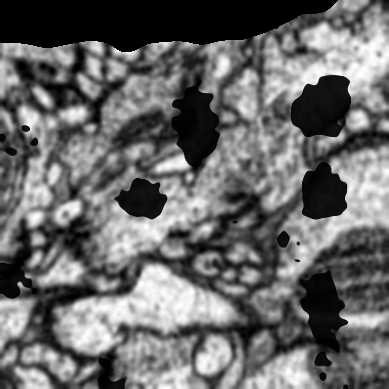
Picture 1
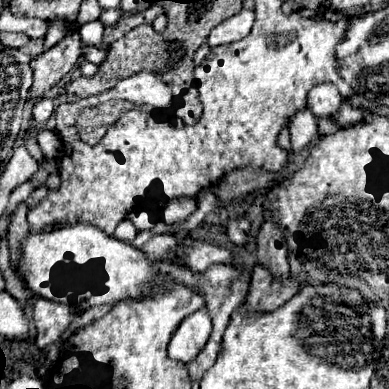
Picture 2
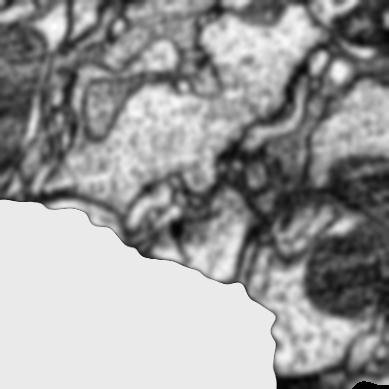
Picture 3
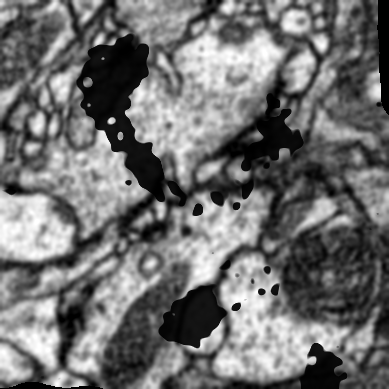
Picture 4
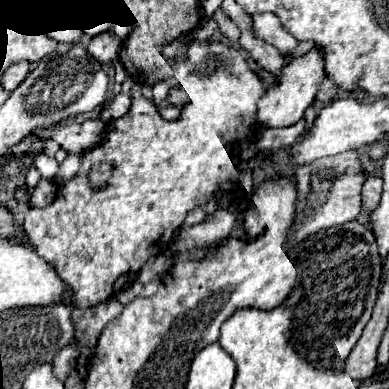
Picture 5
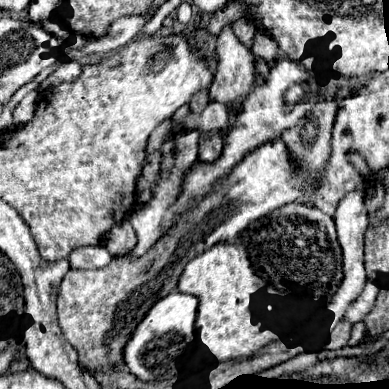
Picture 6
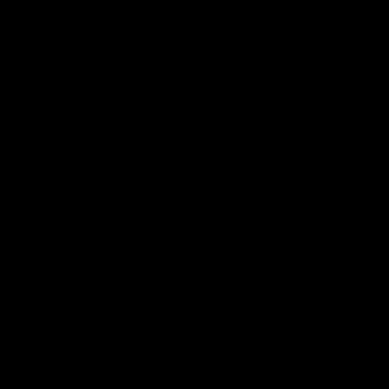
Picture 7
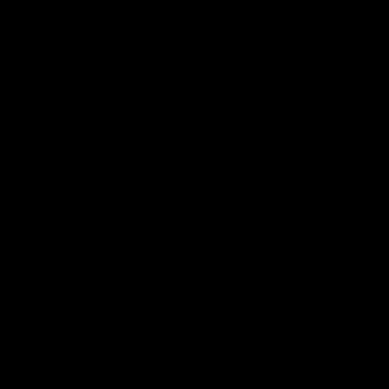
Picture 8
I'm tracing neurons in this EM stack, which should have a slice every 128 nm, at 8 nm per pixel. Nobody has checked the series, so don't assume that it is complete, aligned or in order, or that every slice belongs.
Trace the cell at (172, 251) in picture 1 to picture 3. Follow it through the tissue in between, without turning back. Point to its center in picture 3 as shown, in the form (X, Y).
(161, 195)

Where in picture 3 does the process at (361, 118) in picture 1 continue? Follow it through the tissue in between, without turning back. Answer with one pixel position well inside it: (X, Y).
(319, 60)

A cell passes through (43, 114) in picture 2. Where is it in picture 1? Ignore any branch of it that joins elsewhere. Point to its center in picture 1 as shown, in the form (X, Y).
(55, 170)

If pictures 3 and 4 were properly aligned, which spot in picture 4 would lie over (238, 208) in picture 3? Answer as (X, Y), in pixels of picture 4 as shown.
(223, 218)

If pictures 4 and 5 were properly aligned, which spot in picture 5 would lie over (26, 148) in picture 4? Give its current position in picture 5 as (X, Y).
(41, 208)

